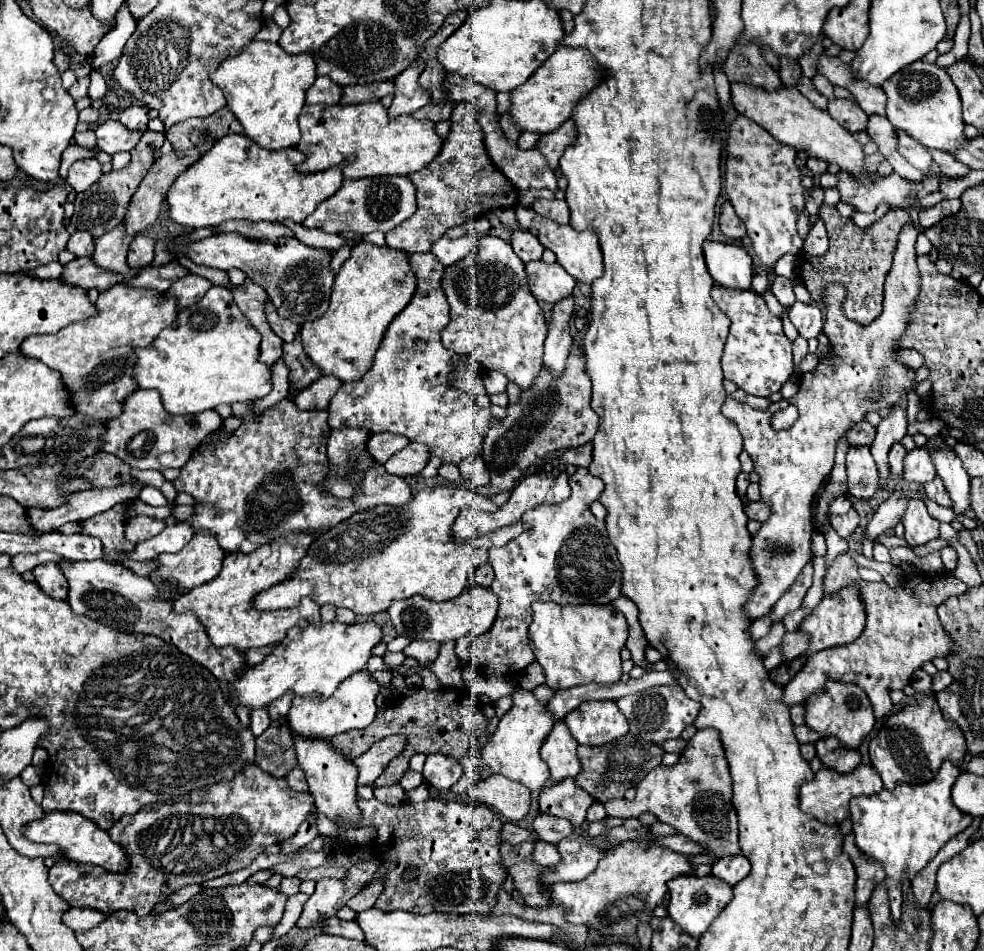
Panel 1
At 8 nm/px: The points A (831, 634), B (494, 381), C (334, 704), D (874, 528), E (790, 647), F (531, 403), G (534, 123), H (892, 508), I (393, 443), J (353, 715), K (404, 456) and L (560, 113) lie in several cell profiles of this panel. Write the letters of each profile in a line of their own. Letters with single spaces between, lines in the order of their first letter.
A
B
C J
D H
E
F
G L
I
K

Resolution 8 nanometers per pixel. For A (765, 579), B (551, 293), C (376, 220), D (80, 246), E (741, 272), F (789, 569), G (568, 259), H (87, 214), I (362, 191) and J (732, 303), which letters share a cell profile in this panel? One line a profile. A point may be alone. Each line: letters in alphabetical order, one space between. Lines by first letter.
A F
B
C I
D
E
G
H
J

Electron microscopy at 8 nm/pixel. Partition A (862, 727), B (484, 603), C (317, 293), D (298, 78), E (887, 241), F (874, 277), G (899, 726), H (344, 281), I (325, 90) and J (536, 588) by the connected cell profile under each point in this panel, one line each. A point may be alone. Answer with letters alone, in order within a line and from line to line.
A
B
C
D
E F
G
H
I
J

